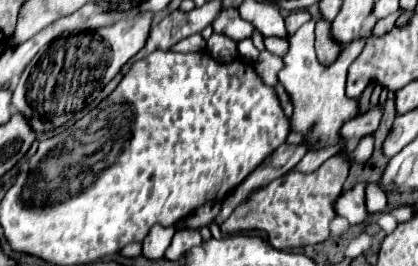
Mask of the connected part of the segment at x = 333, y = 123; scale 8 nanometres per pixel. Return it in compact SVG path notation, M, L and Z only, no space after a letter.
M310 20L302 28L298 28L298 32L288 38L290 40L290 50L282 58L284 68L280 70L278 80L280 80L280 84L286 88L286 92L292 98L294 114L292 114L290 124L292 124L294 132L304 136L302 146L306 150L318 152L318 150L324 150L328 146L336 146L342 140L340 138L342 124L360 114L360 98L348 98L344 88L346 88L348 66L360 54L360 50L364 48L366 40L370 38L370 34L372 34L372 30L368 30L362 38L356 38L352 44L346 44L342 48L340 56L336 58L336 62L332 62L332 66L324 66L316 58L316 50L314 50L314 20Z

